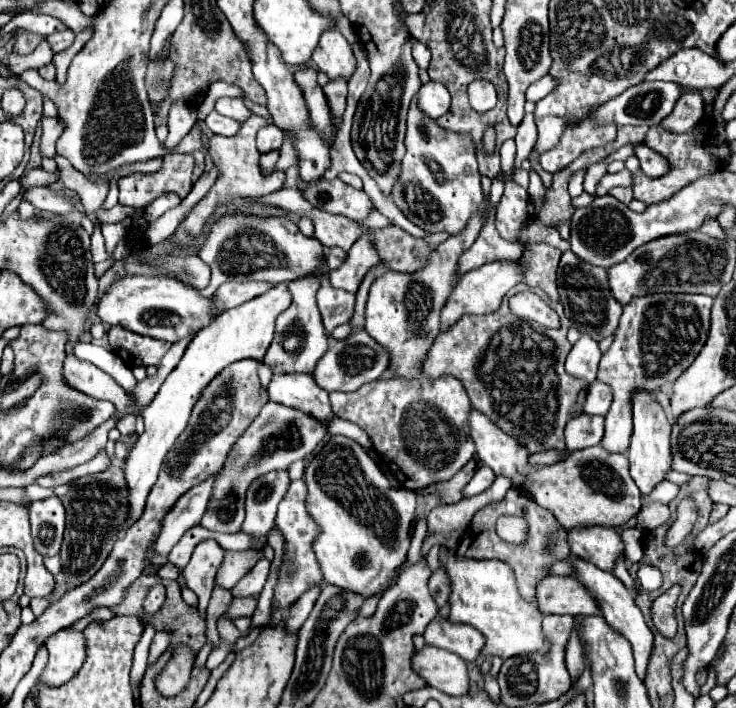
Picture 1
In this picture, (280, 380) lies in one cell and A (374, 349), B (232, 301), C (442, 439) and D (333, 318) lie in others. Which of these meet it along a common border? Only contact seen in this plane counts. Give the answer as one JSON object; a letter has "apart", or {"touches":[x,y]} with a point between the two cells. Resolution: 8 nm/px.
{"A":{"touches":[320,385]},"B":"apart","C":{"touches":[330,403]},"D":"apart"}

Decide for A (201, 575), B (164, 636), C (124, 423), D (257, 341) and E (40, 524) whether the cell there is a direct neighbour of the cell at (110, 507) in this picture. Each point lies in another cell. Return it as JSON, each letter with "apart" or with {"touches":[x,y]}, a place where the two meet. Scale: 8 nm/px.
{"A":"apart","B":"apart","C":"apart","D":{"touches":[129,505]},"E":{"touches":[65,524]}}

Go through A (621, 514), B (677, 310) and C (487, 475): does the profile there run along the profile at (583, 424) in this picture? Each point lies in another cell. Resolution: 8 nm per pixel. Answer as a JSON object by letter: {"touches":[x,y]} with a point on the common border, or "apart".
{"A":{"touches":[583,448]},"B":{"touches":[603,430]},"C":"apart"}

